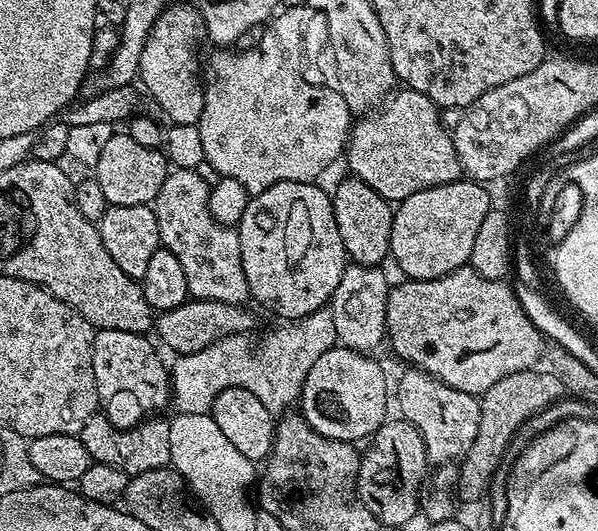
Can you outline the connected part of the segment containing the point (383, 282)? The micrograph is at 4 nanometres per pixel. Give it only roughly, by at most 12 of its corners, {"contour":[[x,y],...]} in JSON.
{"contour":[[347,264],[328,302],[337,342],[369,354],[385,340],[391,284]]}

